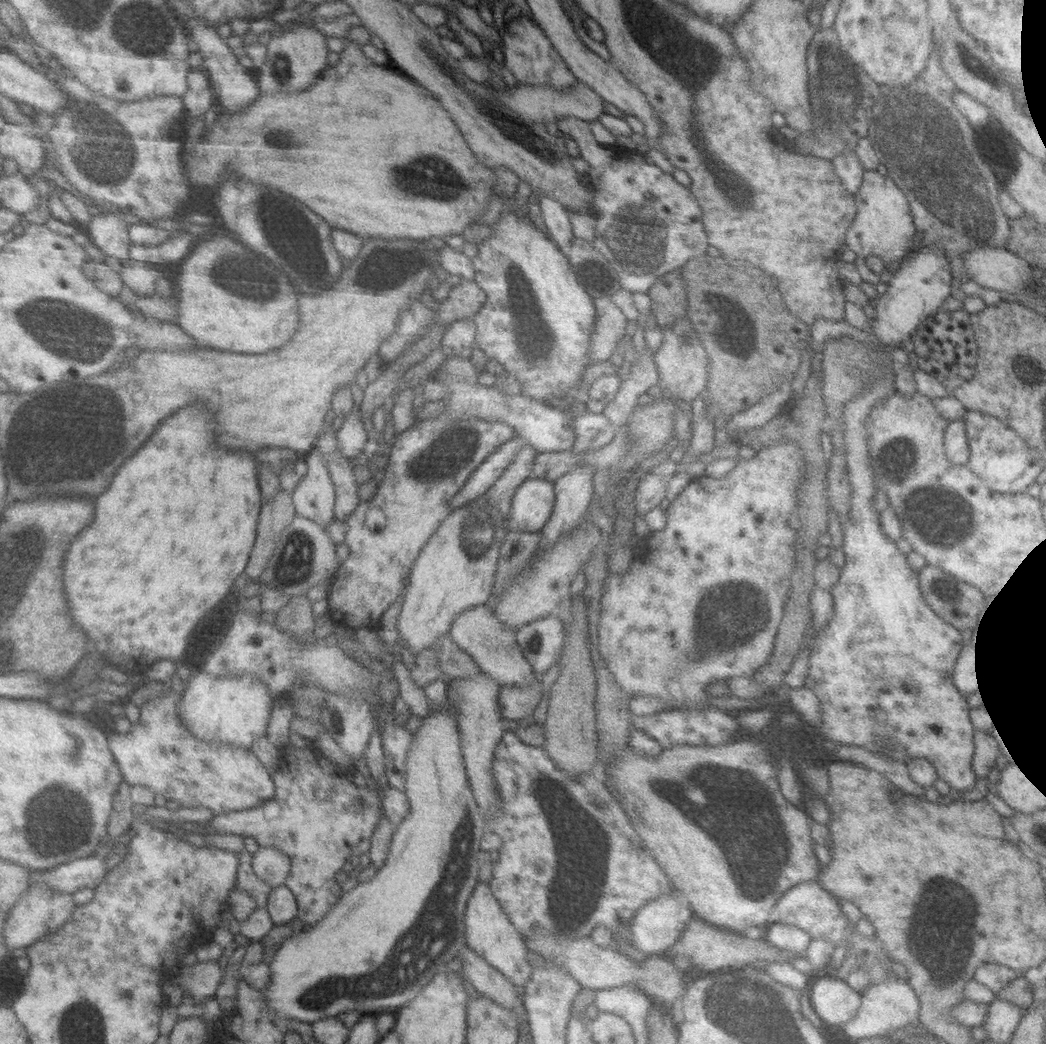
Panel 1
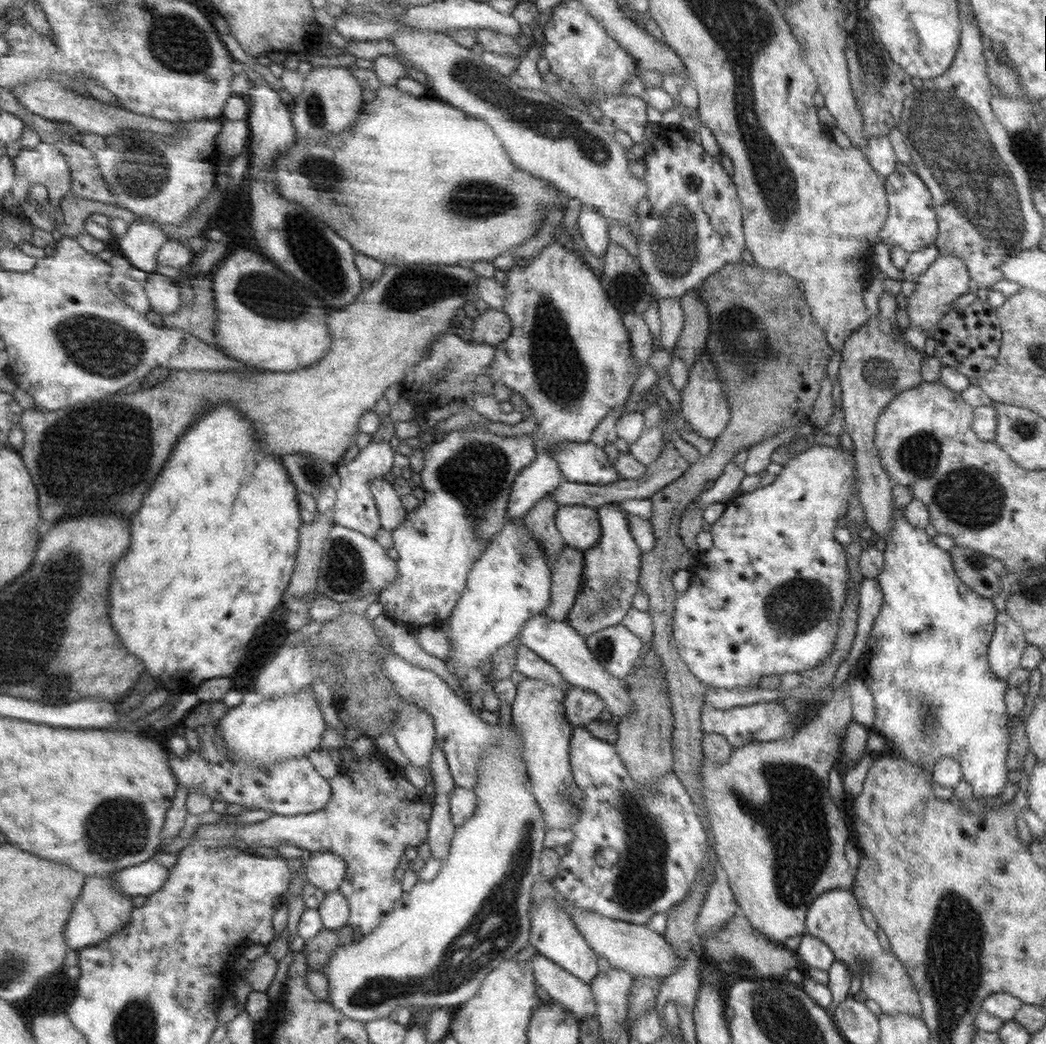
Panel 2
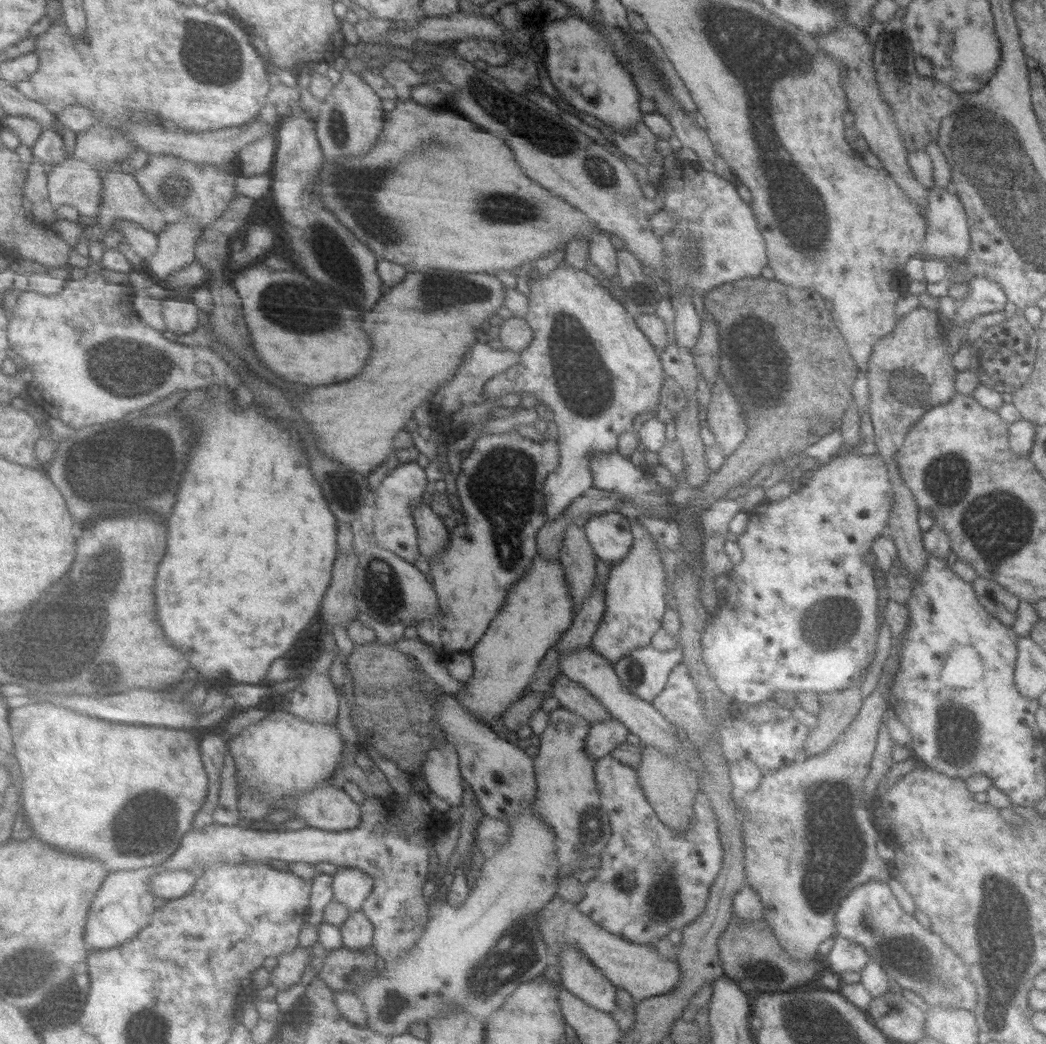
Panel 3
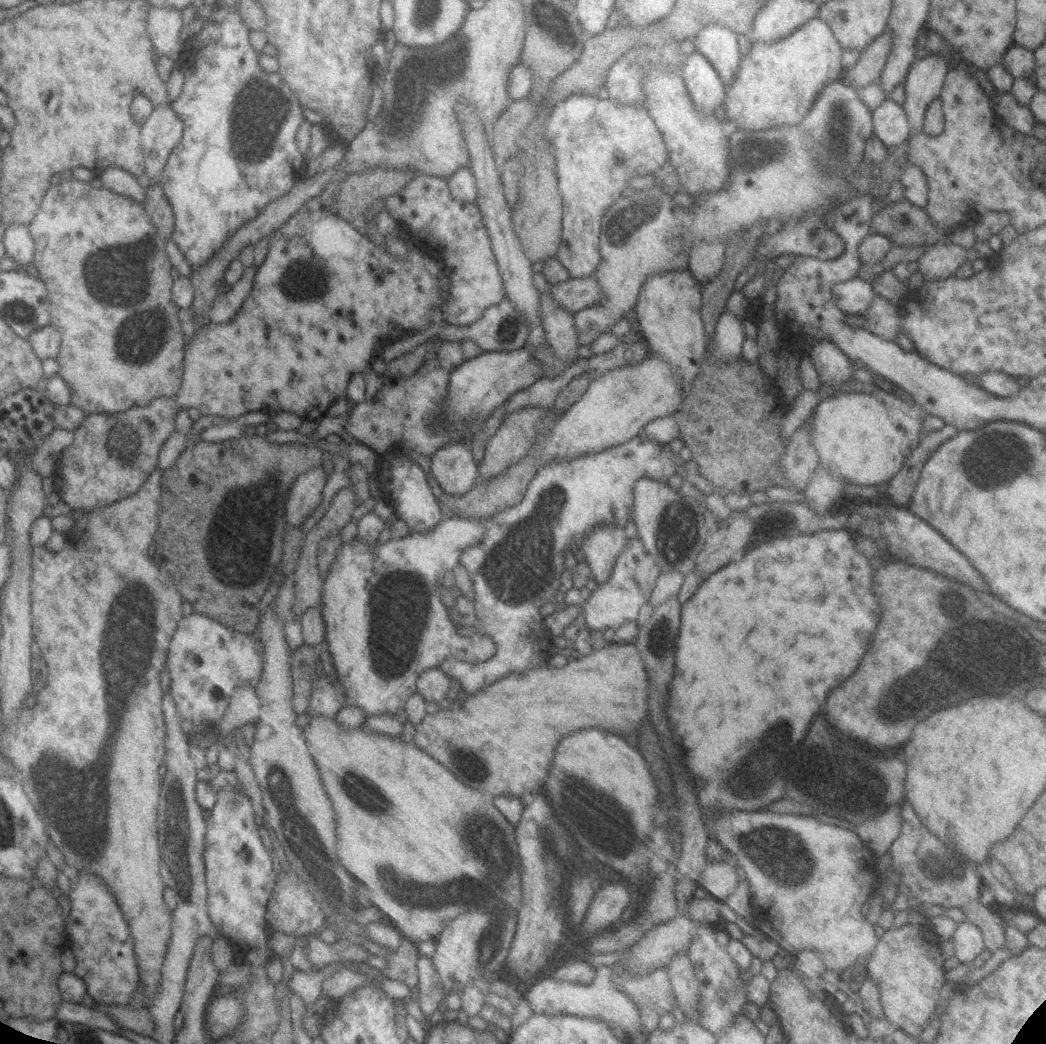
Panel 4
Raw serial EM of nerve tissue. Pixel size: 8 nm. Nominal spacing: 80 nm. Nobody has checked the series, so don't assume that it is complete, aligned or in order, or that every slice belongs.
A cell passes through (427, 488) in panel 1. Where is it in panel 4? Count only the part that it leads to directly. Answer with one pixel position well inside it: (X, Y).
(515, 567)

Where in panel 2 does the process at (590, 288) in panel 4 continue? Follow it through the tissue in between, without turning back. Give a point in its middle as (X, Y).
(583, 706)

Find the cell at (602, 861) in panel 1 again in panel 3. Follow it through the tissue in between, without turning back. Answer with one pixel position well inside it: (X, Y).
(650, 881)

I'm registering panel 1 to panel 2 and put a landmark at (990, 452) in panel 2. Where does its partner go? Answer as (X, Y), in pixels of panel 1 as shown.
(966, 469)

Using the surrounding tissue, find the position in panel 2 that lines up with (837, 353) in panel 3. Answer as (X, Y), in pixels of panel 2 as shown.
(811, 342)

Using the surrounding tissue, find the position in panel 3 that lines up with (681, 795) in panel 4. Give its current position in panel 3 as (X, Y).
(248, 368)

